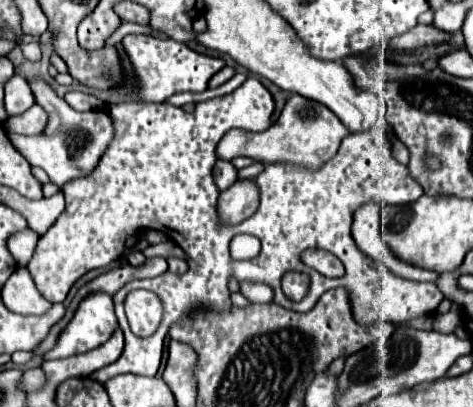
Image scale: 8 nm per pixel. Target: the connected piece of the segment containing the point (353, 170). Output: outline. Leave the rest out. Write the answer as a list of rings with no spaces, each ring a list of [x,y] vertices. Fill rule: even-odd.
[[[125,35],[121,41],[131,65],[133,65],[133,73],[135,73],[135,101],[143,101],[141,103],[119,103],[119,105],[109,105],[109,111],[113,111],[113,125],[115,125],[115,137],[113,143],[109,145],[109,149],[105,151],[105,155],[101,157],[97,169],[85,177],[85,179],[75,179],[73,183],[67,183],[63,187],[63,195],[65,195],[65,211],[59,215],[59,219],[49,227],[49,231],[39,239],[37,249],[33,253],[33,259],[29,261],[27,269],[39,289],[39,293],[51,301],[51,303],[63,303],[65,295],[69,293],[69,289],[73,287],[73,283],[77,279],[81,279],[87,271],[103,267],[103,265],[111,265],[113,261],[117,261],[117,257],[123,255],[125,249],[125,241],[129,237],[133,237],[139,229],[157,229],[157,231],[165,231],[171,241],[175,241],[187,255],[187,263],[189,269],[187,273],[179,275],[179,273],[163,273],[161,277],[153,279],[134,280],[122,287],[114,296],[114,310],[117,319],[119,319],[119,327],[125,333],[125,349],[121,353],[121,357],[95,371],[91,377],[97,379],[99,383],[105,383],[107,379],[121,375],[121,373],[133,373],[133,375],[149,375],[153,377],[161,365],[161,353],[163,353],[163,341],[169,335],[171,325],[189,319],[191,315],[199,313],[199,311],[217,311],[217,313],[227,313],[231,311],[231,299],[229,299],[229,279],[235,277],[239,283],[241,281],[253,281],[253,283],[265,283],[273,289],[275,293],[275,303],[291,309],[291,311],[311,311],[317,303],[317,299],[333,289],[333,287],[347,287],[351,291],[351,303],[353,307],[357,307],[357,315],[361,315],[361,319],[387,319],[395,325],[405,323],[415,327],[415,329],[433,329],[433,313],[437,309],[437,305],[443,301],[443,293],[435,287],[435,285],[419,285],[415,281],[405,281],[397,275],[393,275],[387,267],[383,265],[375,265],[367,255],[363,255],[357,245],[351,239],[351,223],[353,223],[353,213],[357,211],[357,207],[361,207],[363,203],[387,203],[387,205],[407,205],[413,203],[417,197],[423,195],[423,189],[409,177],[405,165],[397,163],[391,155],[391,143],[387,139],[385,133],[375,133],[375,131],[363,131],[363,133],[353,133],[349,137],[343,139],[337,155],[333,159],[329,159],[327,163],[323,163],[319,169],[307,169],[303,165],[293,166],[286,163],[270,164],[255,179],[260,190],[260,204],[255,213],[245,219],[243,223],[237,225],[227,225],[221,221],[219,213],[217,213],[217,199],[219,199],[219,189],[213,181],[213,163],[217,161],[217,143],[221,141],[221,137],[229,131],[229,129],[247,129],[247,131],[263,131],[267,127],[271,127],[271,117],[275,111],[275,101],[271,97],[271,93],[261,85],[261,81],[257,81],[257,77],[247,77],[247,81],[235,89],[229,95],[223,97],[215,97],[215,99],[207,99],[195,105],[193,113],[185,113],[179,107],[171,107],[167,103],[163,103],[167,97],[181,93],[181,91],[203,91],[207,89],[209,79],[223,69],[225,61],[219,57],[209,57],[203,53],[197,53],[193,49],[189,49],[185,43],[175,41],[175,39],[161,39],[155,35]],[[239,233],[249,233],[259,237],[261,241],[261,253],[255,259],[249,261],[237,261],[229,255],[229,243],[235,235]],[[305,249],[329,249],[331,253],[335,253],[343,265],[345,265],[345,275],[339,279],[329,279],[323,277],[321,273],[317,273],[315,269],[307,267],[301,261],[301,253]],[[285,271],[303,271],[311,277],[311,285],[309,285],[309,293],[303,301],[295,303],[291,299],[287,299],[281,291],[281,277]],[[134,289],[145,289],[147,291],[155,291],[161,301],[165,303],[165,317],[157,329],[155,335],[151,335],[149,339],[137,339],[135,335],[131,335],[131,331],[127,331],[127,317],[125,317],[124,301],[127,294]]]

